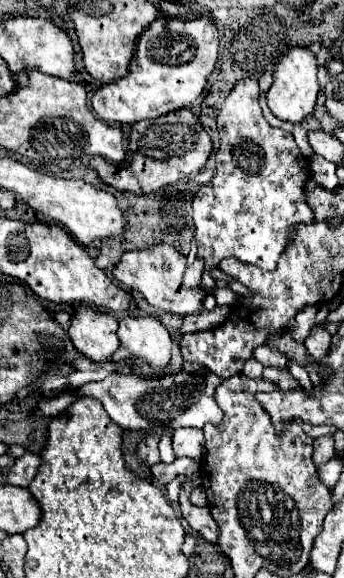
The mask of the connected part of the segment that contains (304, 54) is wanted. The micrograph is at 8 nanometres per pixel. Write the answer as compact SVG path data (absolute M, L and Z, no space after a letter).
M293 47L283 61L277 65L277 71L273 75L273 85L267 91L267 105L273 111L275 117L283 119L283 121L291 121L291 123L301 123L307 115L313 113L315 103L317 103L317 95L321 91L319 81L317 81L317 59L315 55L309 51L309 47Z

